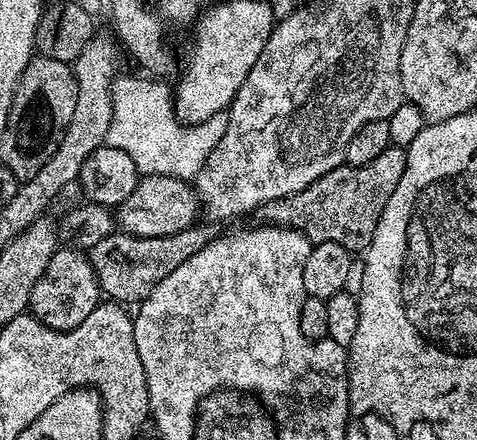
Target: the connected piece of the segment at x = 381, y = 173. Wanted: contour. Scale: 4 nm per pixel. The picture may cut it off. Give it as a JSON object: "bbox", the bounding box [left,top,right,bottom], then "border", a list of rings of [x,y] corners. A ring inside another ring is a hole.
{"bbox":[254,146,407,253],"border":[[[393,146],[382,150],[382,154],[378,154],[374,162],[366,162],[366,166],[350,166],[343,163],[339,168],[324,172],[322,178],[310,182],[310,186],[306,186],[301,192],[295,192],[258,206],[254,213],[255,219],[260,219],[257,221],[264,226],[298,230],[313,244],[338,242],[338,246],[342,246],[350,253],[363,253],[374,238],[374,230],[378,226],[382,210],[386,210],[386,202],[390,202],[390,194],[394,194],[394,186],[398,186],[406,170],[407,157],[407,151],[403,147]]]}

